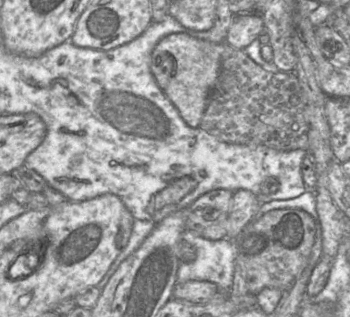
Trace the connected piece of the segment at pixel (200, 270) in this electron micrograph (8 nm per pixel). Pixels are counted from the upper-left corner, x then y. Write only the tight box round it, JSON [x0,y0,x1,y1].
[177,229,236,289]

